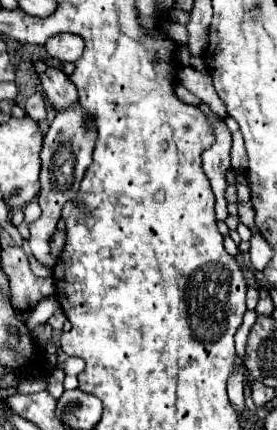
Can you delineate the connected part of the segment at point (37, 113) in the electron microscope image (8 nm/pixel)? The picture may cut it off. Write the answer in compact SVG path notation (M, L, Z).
M35 93L27 99L25 103L25 115L31 117L33 121L43 121L47 117L47 111L45 111L45 99L41 93Z

